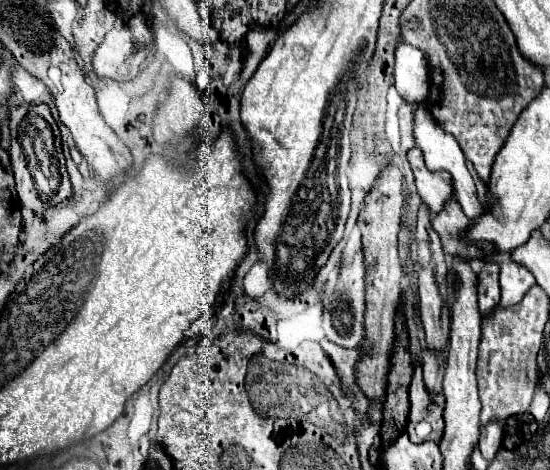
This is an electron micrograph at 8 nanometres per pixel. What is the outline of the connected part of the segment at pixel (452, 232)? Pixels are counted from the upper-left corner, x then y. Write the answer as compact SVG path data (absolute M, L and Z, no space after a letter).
M455 200L447 202L445 208L433 218L433 230L439 234L441 242L443 242L443 250L445 250L445 258L447 264L451 264L453 256L461 256L461 258L491 258L495 254L495 246L493 244L479 244L479 246L465 246L465 242L461 240L461 236L467 232L469 228L469 218L463 214L463 210L459 208L459 204Z

